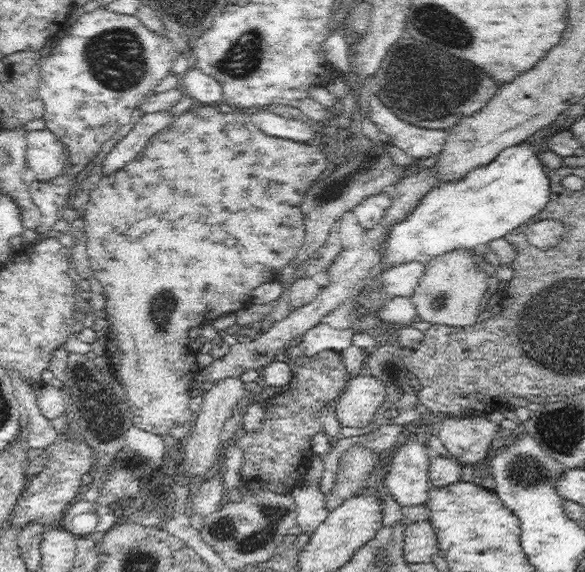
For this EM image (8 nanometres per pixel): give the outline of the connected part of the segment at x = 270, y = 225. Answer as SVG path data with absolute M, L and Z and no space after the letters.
M216 104L214 105L200 105L194 106L188 113L184 115L177 116L165 127L165 129L161 129L155 135L151 136L149 139L149 143L144 146L143 151L137 154L137 157L130 161L123 167L123 169L117 169L115 173L111 173L111 175L107 175L107 177L103 176L102 179L97 183L97 187L89 192L88 202L83 207L83 212L81 218L84 219L84 229L85 229L85 237L86 237L86 252L88 253L88 265L87 267L92 270L92 276L97 278L101 285L104 287L105 295L107 295L107 301L105 301L105 311L106 311L106 319L109 321L109 335L106 336L106 351L105 355L109 357L110 364L109 369L113 373L113 377L116 378L116 381L122 385L122 389L126 393L126 397L128 397L128 408L130 411L130 417L132 421L132 425L157 434L157 435L165 435L169 434L171 428L174 425L192 422L195 418L194 412L189 408L189 403L191 403L191 397L189 393L192 391L192 381L194 375L200 370L198 364L195 362L195 358L191 359L186 356L189 355L189 339L188 336L189 329L191 327L203 327L208 324L212 324L212 322L218 319L220 316L225 316L226 314L231 314L236 312L241 308L248 307L251 303L253 303L252 299L252 291L256 287L259 287L261 283L267 283L267 281L273 281L275 279L275 275L283 269L284 266L290 264L292 262L293 257L297 255L297 251L301 248L301 245L304 244L305 239L305 218L303 218L303 210L301 210L301 199L303 199L303 195L307 193L309 187L315 184L315 181L322 177L323 171L326 169L327 159L325 158L325 154L321 152L322 145L321 142L312 142L312 143L301 143L298 141L293 141L287 138L275 137L271 135L267 135L263 133L252 120L251 114L246 114L243 111L235 110L232 113L221 113L217 109Z

